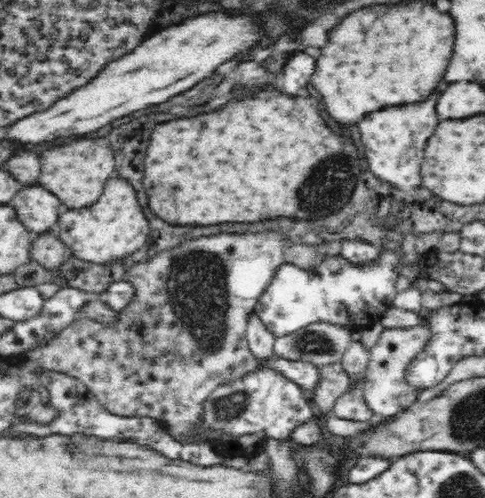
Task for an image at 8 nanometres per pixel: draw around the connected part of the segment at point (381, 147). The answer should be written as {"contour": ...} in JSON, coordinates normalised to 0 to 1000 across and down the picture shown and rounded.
{"contour":[[[882,201],[862,213],[833,213],[821,221],[788,221],[738,245],[746,269],[746,289],[755,301],[763,345],[816,382],[858,382],[870,369],[866,329],[874,325],[874,297],[882,277],[895,269],[903,241],[895,237],[895,201]]]}

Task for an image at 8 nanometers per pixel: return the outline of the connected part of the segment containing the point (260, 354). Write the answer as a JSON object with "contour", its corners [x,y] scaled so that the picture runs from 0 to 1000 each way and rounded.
{"contour":[[[524,631],[513,639],[507,675],[515,703],[532,727],[551,731],[577,721],[565,701],[571,675],[561,671]]]}

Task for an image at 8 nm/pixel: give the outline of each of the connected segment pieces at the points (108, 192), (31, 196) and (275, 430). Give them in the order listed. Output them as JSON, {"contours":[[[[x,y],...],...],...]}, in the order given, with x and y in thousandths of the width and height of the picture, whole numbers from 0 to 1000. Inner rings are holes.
{"contours":[[[[227,361],[227,373],[219,373],[210,398],[194,414],[128,430],[120,458],[124,458],[124,482],[148,502],[148,510],[161,522],[198,534],[260,522],[280,502],[289,502],[305,478],[305,446],[289,426],[289,410],[280,402],[272,373],[256,361]]],[[[74,373],[49,378],[31,394],[33,398],[16,406],[16,414],[29,418],[35,442],[54,458],[62,458],[64,470],[78,474],[120,446],[128,410],[120,406],[120,398],[111,398],[111,390]]],[[[551,733],[505,751],[474,775],[449,779],[425,805],[425,853],[466,857],[487,873],[538,869],[548,880],[594,880],[598,861],[643,831],[643,813],[627,797],[623,777],[586,753],[581,741]]]]}

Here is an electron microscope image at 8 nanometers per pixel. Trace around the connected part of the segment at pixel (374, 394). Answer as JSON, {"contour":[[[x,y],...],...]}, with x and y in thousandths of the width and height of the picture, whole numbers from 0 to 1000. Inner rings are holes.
{"contour":[[[878,653],[837,661],[792,659],[784,669],[775,691],[763,701],[765,719],[746,779],[748,801],[773,839],[812,833],[856,809],[862,783],[835,769],[833,741],[891,683],[895,683],[895,661]]]}

